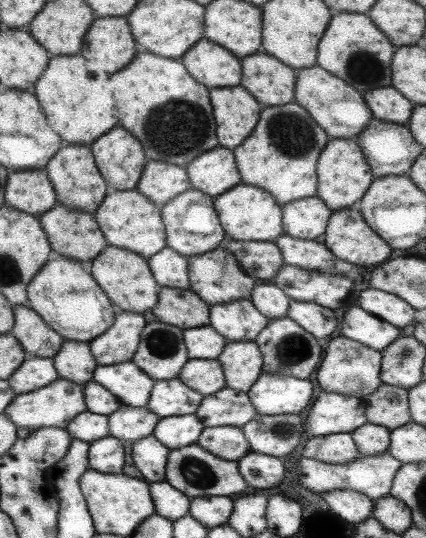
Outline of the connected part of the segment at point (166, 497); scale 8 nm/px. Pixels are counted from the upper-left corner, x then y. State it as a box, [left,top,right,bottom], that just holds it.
[149,481,189,522]

